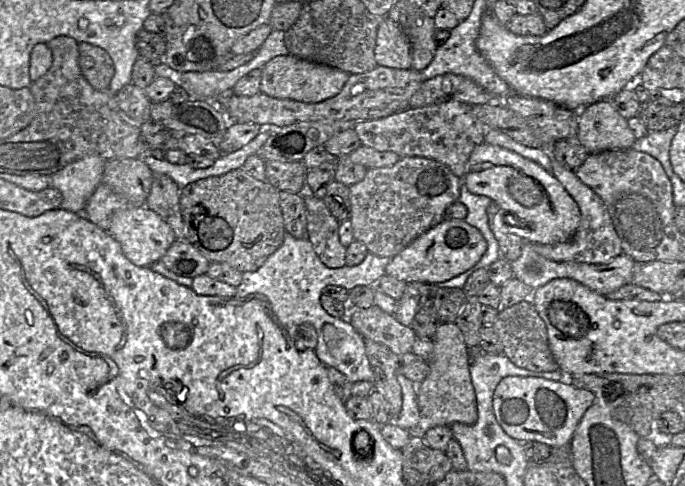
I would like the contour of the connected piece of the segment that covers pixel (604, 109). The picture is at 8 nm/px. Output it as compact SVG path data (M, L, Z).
M601 100L578 111L576 138L589 153L632 149L637 139L628 119L621 116L610 100Z

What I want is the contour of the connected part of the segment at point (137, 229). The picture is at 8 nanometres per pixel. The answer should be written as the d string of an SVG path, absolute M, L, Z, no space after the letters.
M130 206L117 210L111 218L108 232L118 241L124 255L140 267L149 267L160 260L176 240L170 225L146 206Z

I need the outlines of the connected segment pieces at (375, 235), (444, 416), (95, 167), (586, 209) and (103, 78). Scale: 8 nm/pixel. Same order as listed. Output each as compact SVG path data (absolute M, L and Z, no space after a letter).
M401 157L394 165L368 169L364 179L349 186L350 218L353 237L362 242L369 253L392 258L414 239L444 220L446 208L460 196L462 179L444 164L427 157Z
M444 323L438 327L433 344L433 357L428 363L429 373L420 384L416 384L417 404L422 421L429 426L475 424L478 410L470 374L472 359L461 330L455 323Z
M87 155L68 164L51 176L51 186L58 189L62 194L61 209L77 214L83 213L89 198L101 183L105 163L108 159L111 158L104 158L99 155Z
M551 159L551 174L561 183L577 203L581 220L574 235L567 241L557 244L531 244L537 253L556 262L578 262L602 264L622 254L620 240L615 233L610 215L600 197L576 176L575 170L567 169Z
M80 43L79 66L82 75L94 89L105 91L110 86L115 67L110 55L104 49Z

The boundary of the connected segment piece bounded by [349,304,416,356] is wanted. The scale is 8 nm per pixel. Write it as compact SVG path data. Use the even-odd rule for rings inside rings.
M349 304L349 322L365 339L387 346L398 356L410 352L416 339L410 326L402 325L374 304L369 308Z

